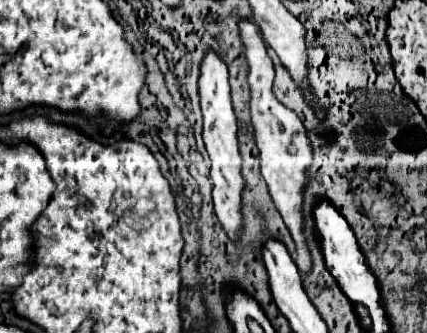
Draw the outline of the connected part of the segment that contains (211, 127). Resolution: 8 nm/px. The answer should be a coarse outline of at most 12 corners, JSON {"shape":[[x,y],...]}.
{"shape":[[208,49],[198,93],[214,211],[240,227],[240,153],[228,67]]}

